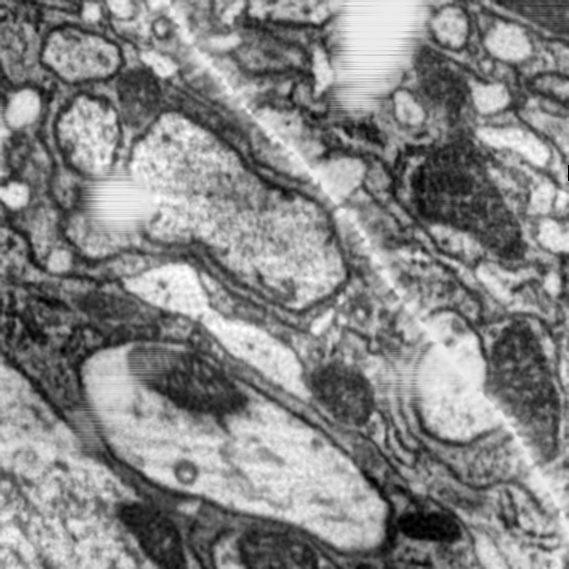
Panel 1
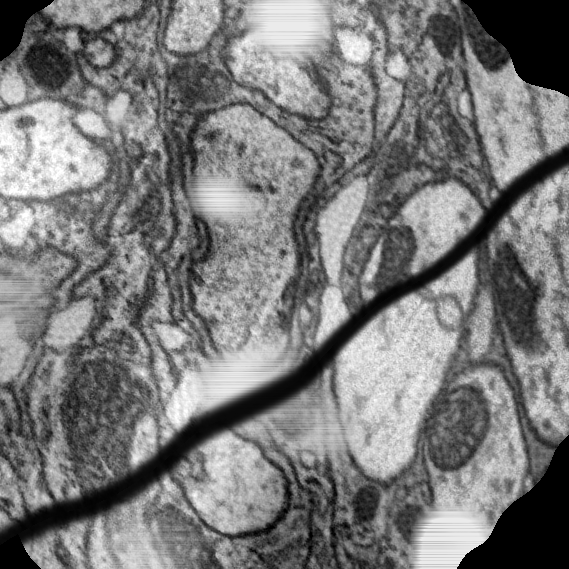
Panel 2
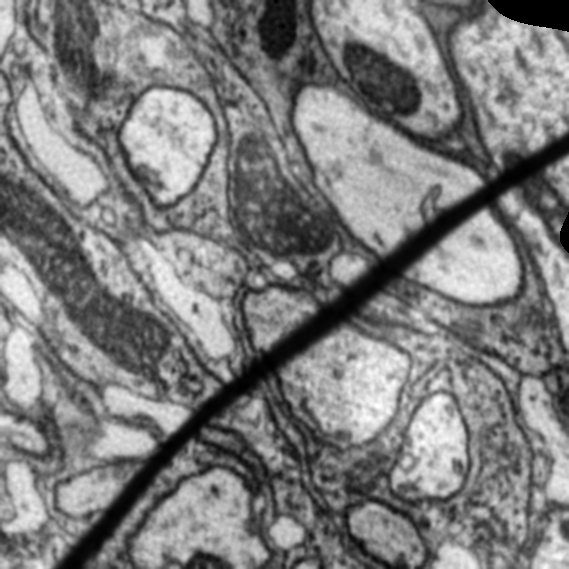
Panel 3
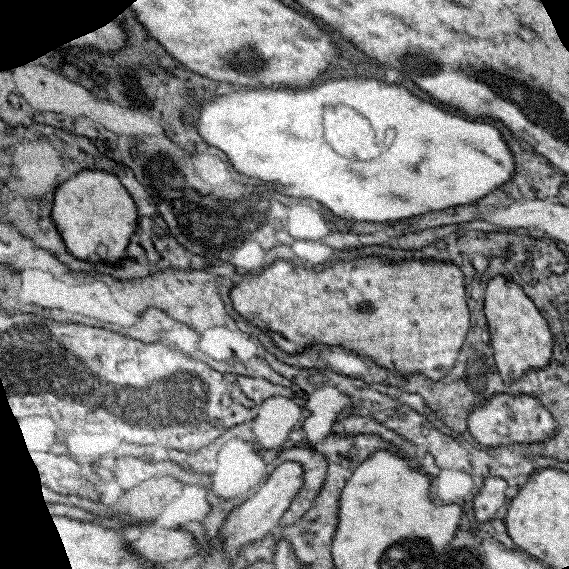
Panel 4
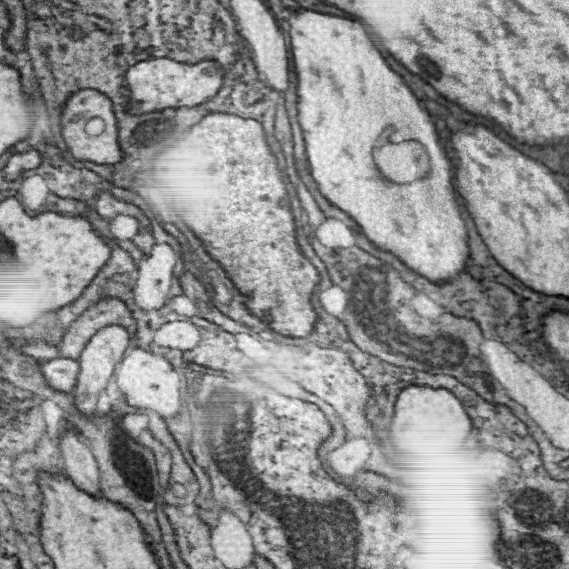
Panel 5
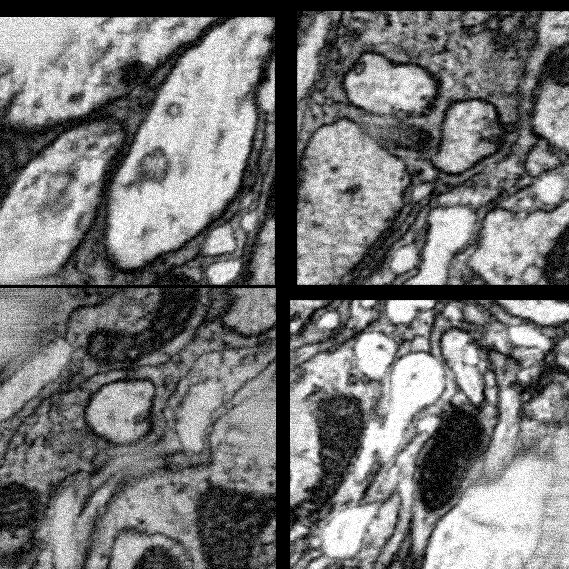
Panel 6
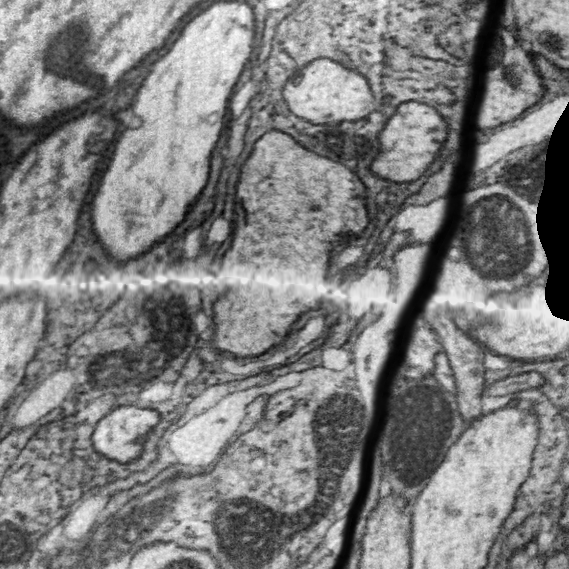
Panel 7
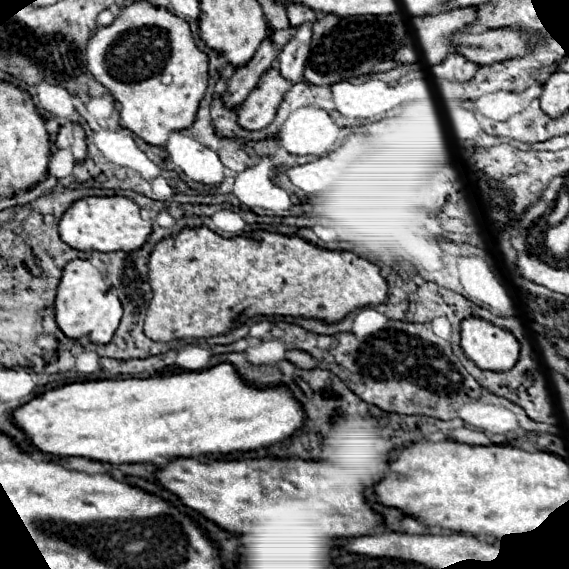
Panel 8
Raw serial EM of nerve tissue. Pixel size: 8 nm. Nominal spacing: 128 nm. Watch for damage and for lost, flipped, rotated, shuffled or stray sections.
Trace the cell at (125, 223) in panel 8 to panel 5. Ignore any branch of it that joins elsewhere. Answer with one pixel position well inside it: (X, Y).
(84, 105)

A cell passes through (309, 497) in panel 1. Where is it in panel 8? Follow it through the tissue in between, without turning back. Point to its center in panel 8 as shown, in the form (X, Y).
(197, 414)

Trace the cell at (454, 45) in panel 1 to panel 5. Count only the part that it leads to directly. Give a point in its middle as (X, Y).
(97, 362)

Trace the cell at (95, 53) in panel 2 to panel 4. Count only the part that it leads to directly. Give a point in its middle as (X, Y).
(486, 503)

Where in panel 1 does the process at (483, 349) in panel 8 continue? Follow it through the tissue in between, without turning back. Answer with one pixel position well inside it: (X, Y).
(461, 393)

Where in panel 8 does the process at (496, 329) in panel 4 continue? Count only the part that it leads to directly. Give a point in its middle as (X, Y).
(85, 306)

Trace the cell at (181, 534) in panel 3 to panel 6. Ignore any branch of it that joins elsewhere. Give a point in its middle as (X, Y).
(560, 242)

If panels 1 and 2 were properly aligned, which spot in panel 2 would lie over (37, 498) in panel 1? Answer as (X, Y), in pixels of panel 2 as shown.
(552, 207)

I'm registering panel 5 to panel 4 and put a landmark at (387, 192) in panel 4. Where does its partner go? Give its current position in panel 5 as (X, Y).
(330, 155)

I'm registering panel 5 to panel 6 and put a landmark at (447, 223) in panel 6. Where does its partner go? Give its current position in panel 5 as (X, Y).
(133, 213)

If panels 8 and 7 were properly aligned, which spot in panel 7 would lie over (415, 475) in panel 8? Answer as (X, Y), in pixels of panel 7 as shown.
(31, 296)

